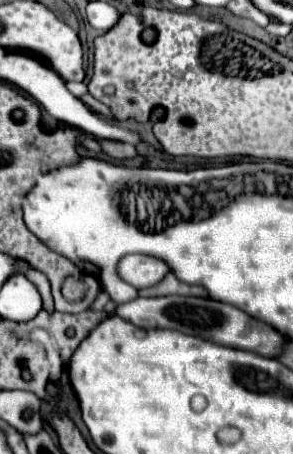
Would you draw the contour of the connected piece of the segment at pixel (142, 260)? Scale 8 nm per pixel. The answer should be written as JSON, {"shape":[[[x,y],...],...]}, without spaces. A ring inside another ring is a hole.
{"shape":[[[127,255],[119,263],[119,275],[137,289],[157,285],[169,273],[169,265],[151,255]]]}

